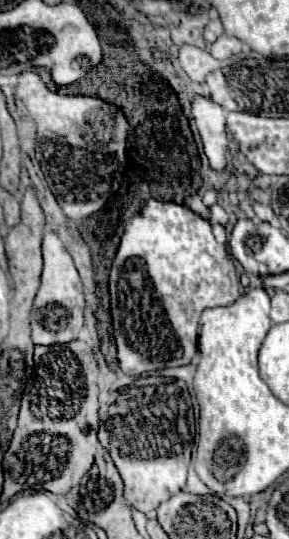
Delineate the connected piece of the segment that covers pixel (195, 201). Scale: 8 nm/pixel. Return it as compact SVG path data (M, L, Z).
M192 195L186 199L186 207L190 207L194 213L202 215L204 219L208 219L208 207L202 203L202 199L198 195Z

